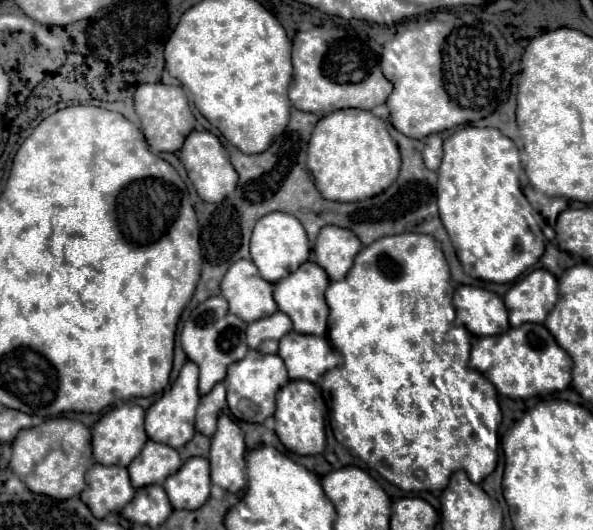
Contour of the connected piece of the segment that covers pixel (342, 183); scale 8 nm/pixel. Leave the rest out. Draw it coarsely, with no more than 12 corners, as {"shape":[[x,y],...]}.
{"shape":[[369,110],[317,122],[307,168],[327,200],[395,182],[399,148]]}

